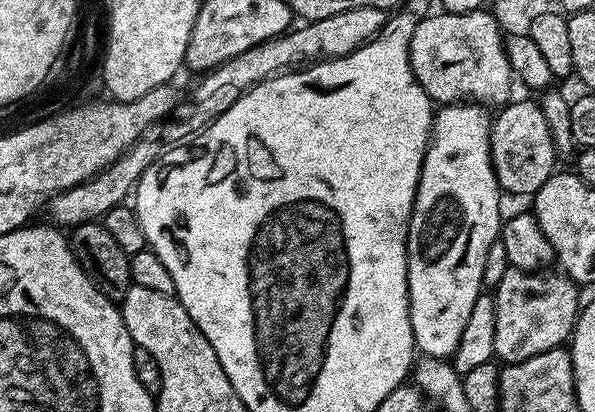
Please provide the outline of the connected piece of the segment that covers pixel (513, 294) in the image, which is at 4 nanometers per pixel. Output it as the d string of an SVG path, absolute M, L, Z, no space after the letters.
M508 268L503 274L500 284L495 289L495 342L493 355L497 360L505 360L506 365L518 364L527 358L535 358L535 354L543 354L552 348L562 347L572 337L574 327L579 315L577 304L578 285L574 284L568 276L545 276L544 271L524 272L522 268Z

